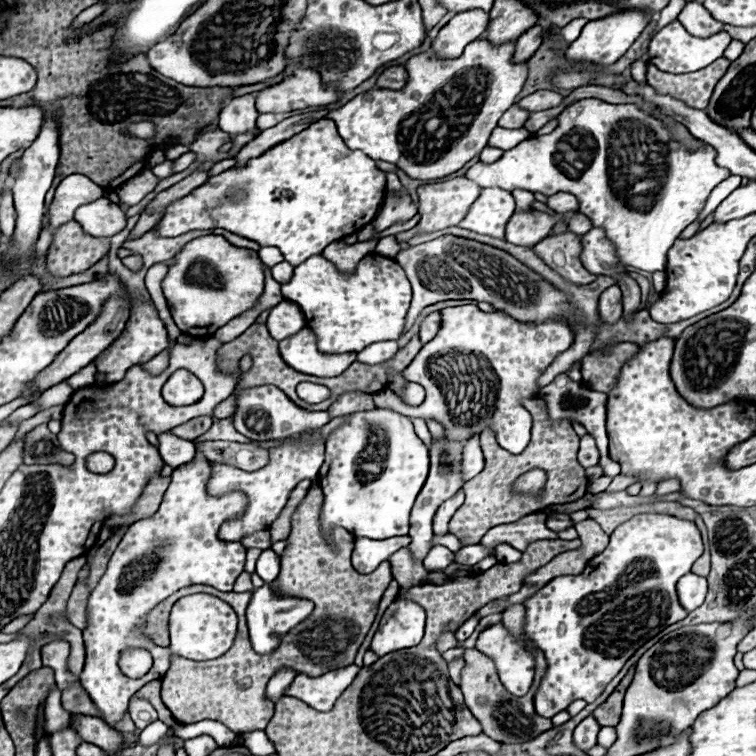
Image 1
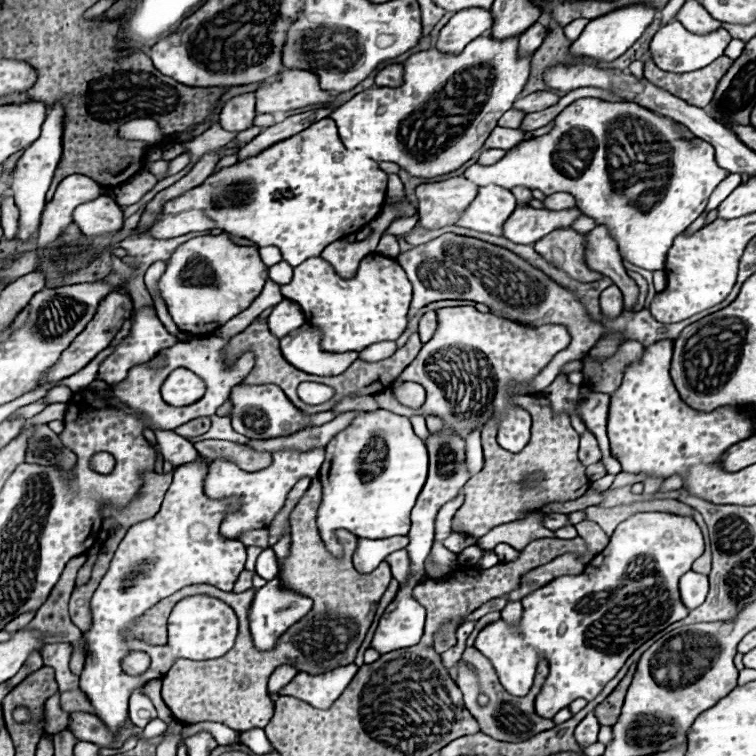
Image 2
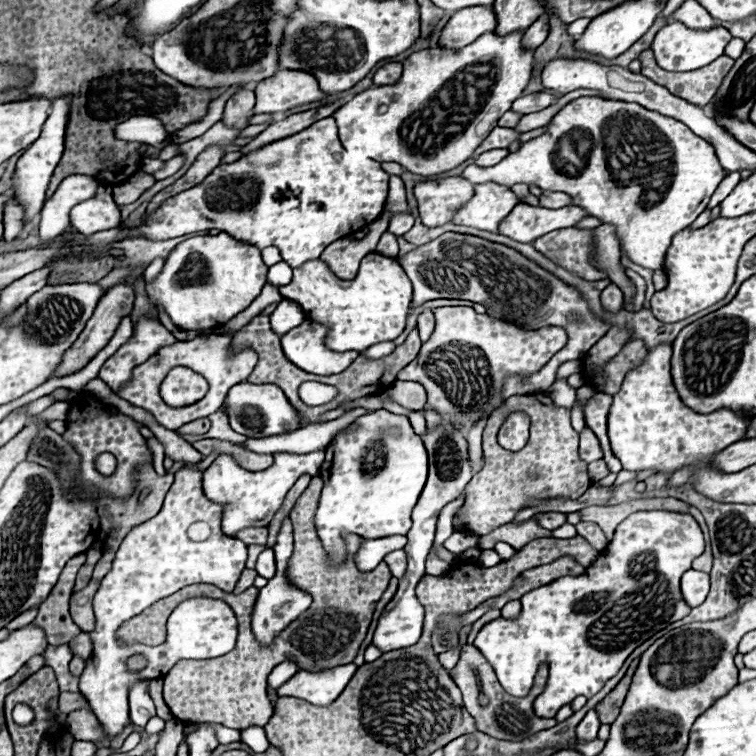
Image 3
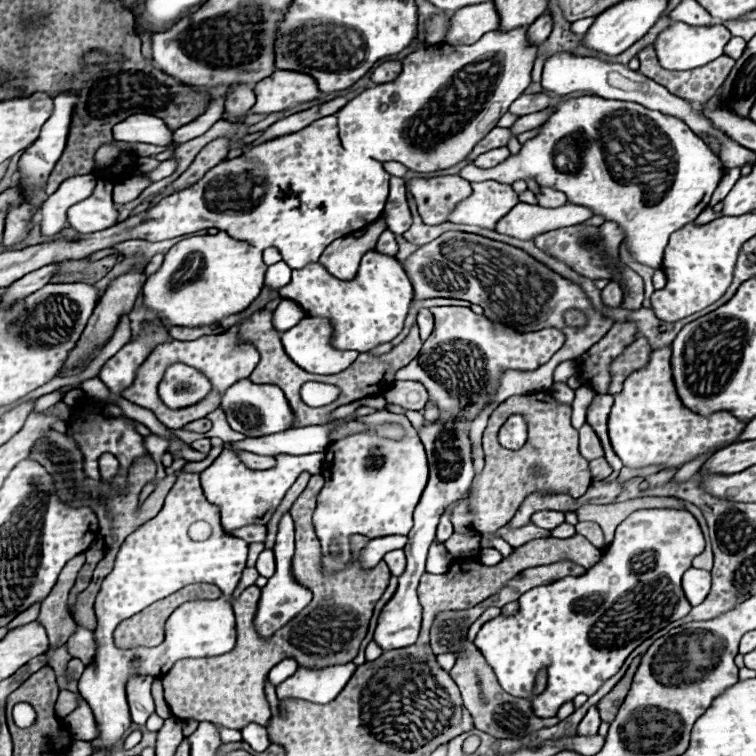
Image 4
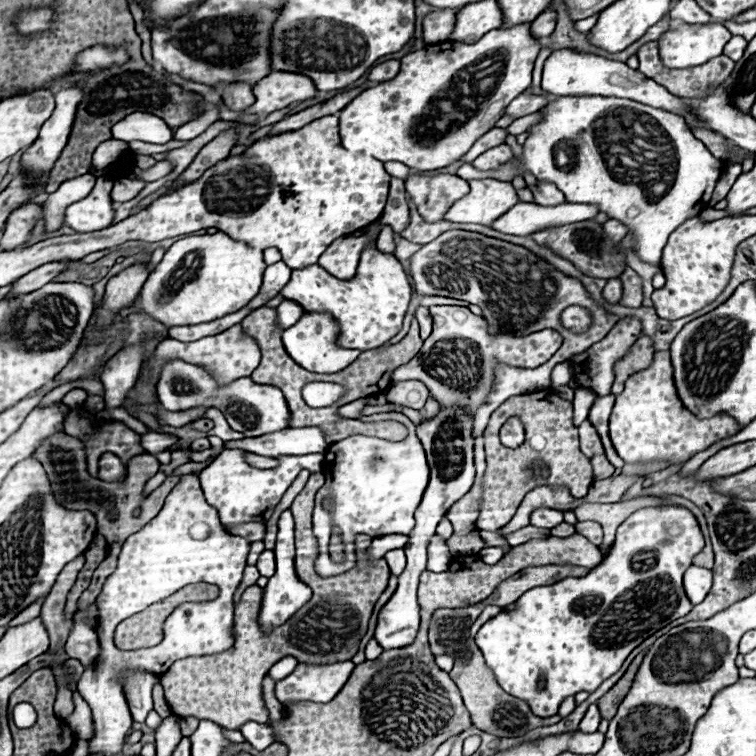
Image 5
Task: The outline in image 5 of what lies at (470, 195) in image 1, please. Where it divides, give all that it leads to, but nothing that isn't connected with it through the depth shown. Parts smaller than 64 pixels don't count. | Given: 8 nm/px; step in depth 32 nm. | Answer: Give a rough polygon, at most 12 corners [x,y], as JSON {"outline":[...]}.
{"outline":[[412,174],[406,194],[426,222],[444,218],[468,182],[452,174]]}

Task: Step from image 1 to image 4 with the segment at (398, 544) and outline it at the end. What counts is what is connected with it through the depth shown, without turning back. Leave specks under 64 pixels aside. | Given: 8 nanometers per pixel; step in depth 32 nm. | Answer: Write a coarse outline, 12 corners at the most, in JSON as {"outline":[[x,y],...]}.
{"outline":[[406,536],[372,538],[360,556],[364,568],[376,566],[386,552],[400,550]]}

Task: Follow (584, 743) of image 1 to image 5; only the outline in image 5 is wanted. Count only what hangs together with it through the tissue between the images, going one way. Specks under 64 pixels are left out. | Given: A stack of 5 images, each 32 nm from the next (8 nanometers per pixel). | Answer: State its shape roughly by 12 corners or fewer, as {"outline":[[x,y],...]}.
{"outline":[[590,704],[580,730],[596,732],[602,716],[598,704]]}

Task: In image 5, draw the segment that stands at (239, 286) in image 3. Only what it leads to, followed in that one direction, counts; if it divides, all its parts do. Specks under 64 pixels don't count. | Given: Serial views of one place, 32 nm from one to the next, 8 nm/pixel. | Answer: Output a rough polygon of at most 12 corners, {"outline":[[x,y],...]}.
{"outline":[[224,232],[166,250],[132,306],[168,328],[258,294],[262,250]]}

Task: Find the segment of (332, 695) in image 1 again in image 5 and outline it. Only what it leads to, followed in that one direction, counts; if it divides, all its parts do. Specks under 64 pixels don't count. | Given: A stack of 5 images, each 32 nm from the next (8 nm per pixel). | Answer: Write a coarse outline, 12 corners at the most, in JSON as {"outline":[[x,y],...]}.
{"outline":[[304,664],[276,682],[280,702],[330,702],[354,664]]}

